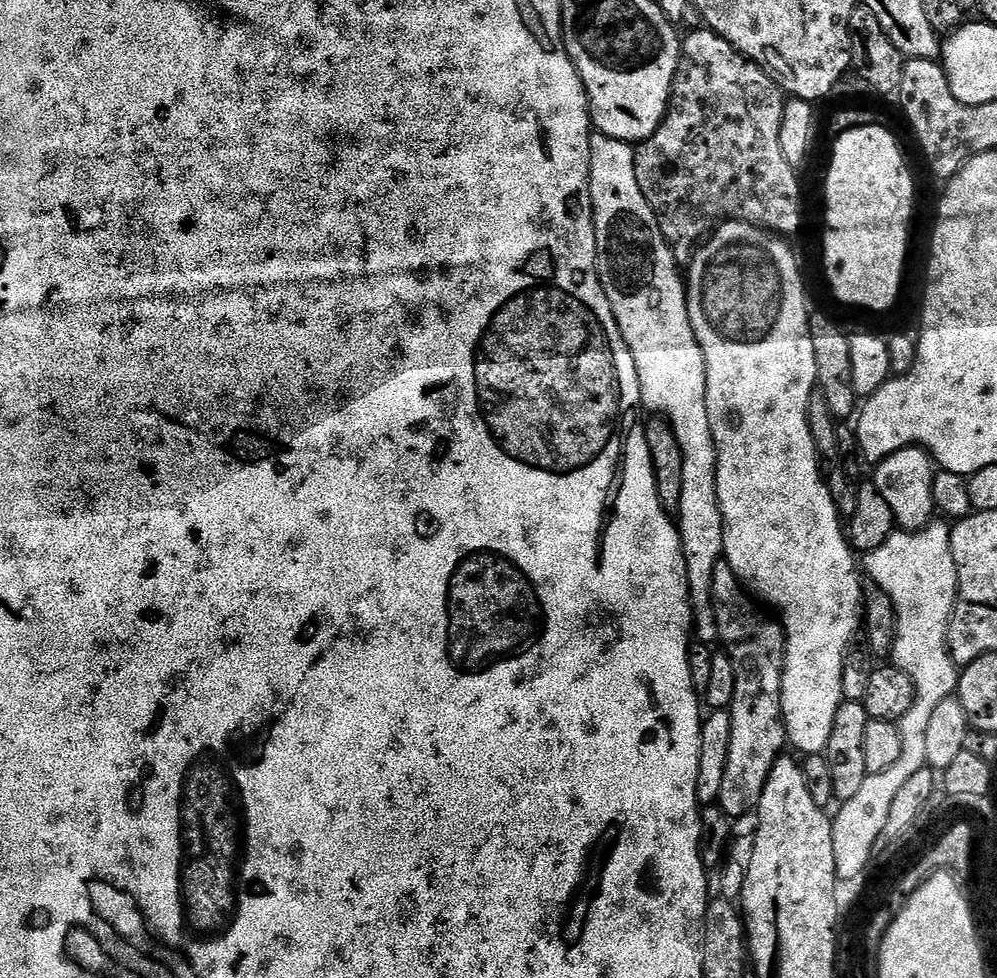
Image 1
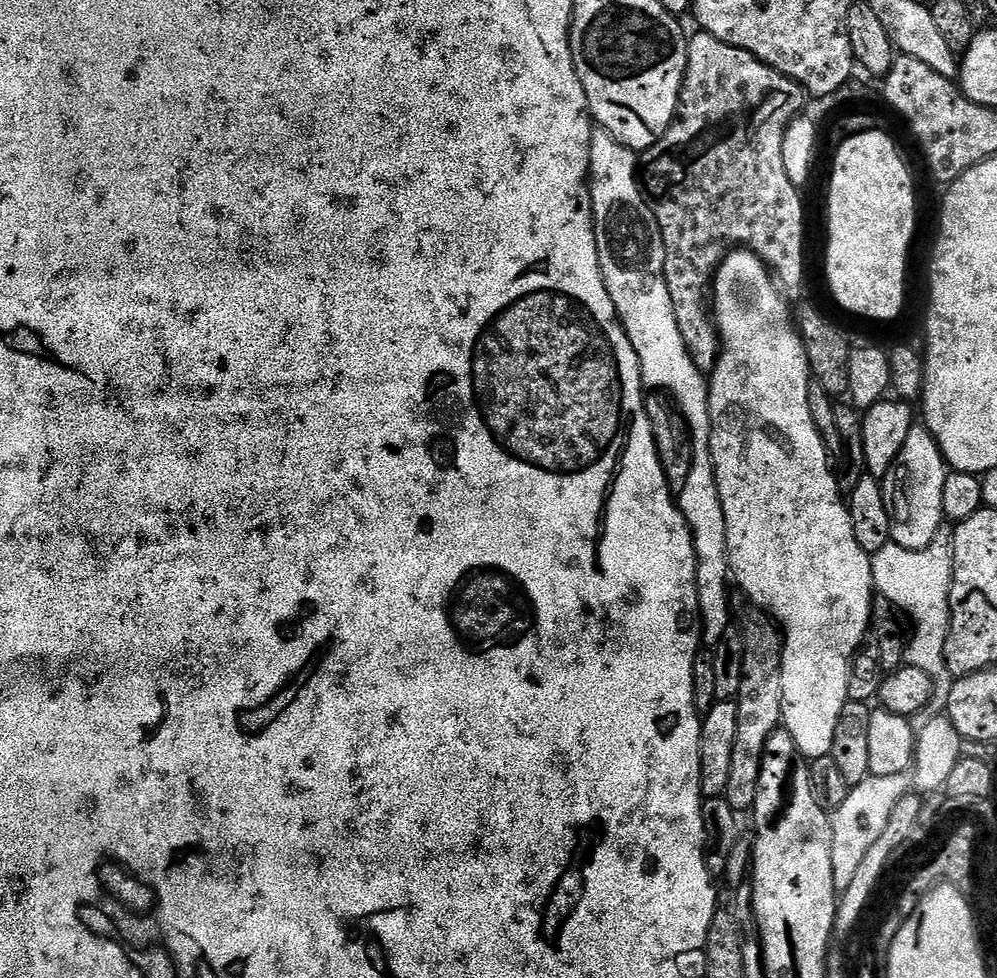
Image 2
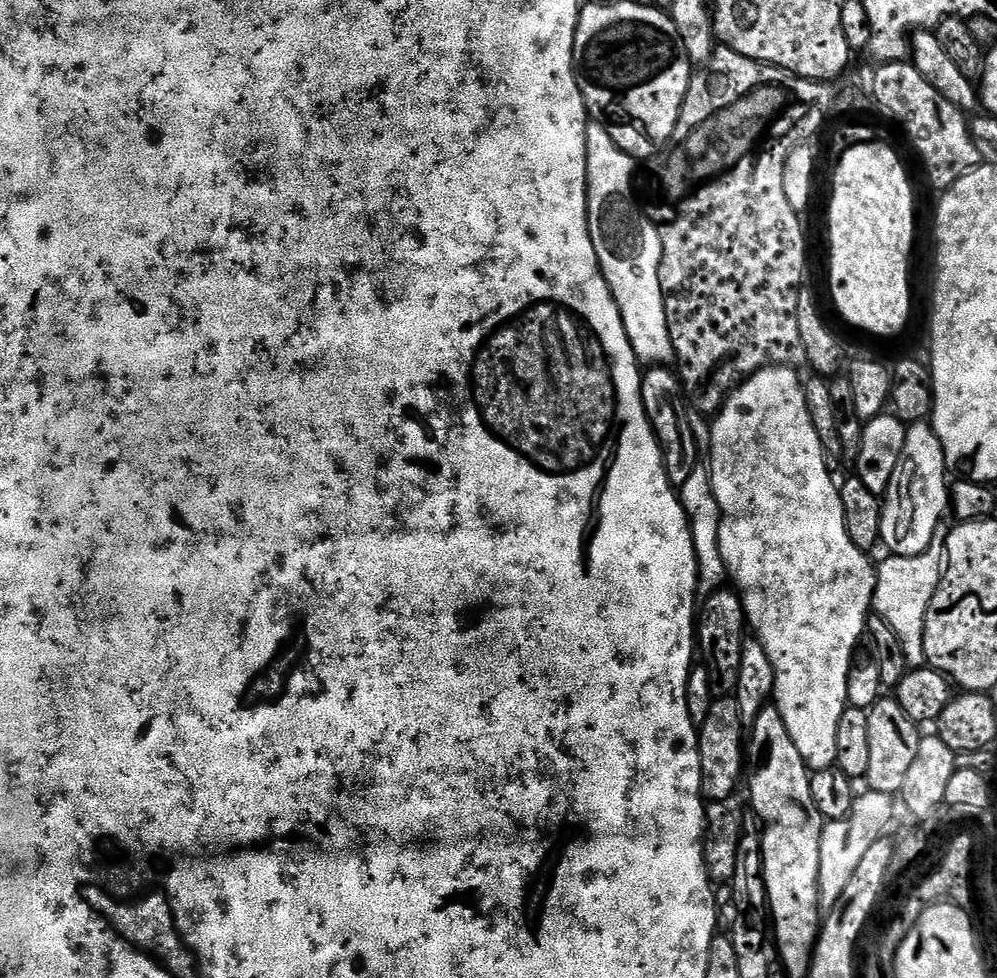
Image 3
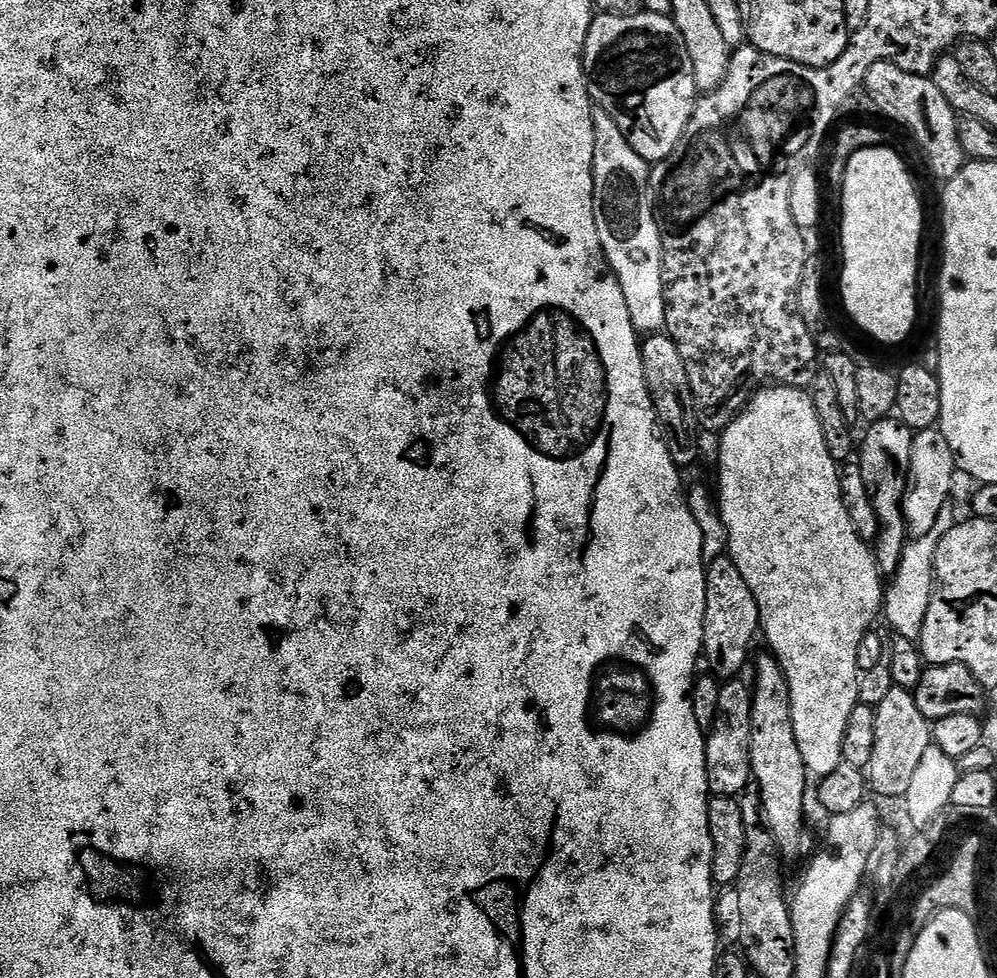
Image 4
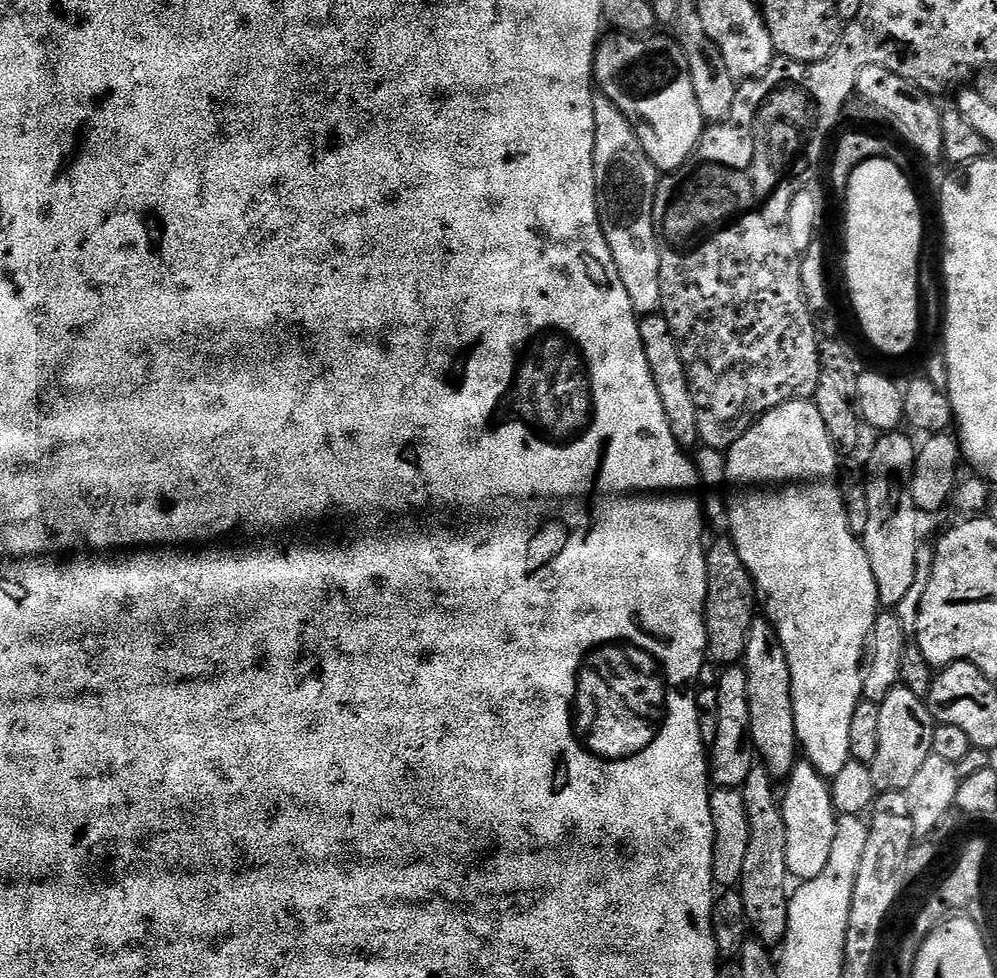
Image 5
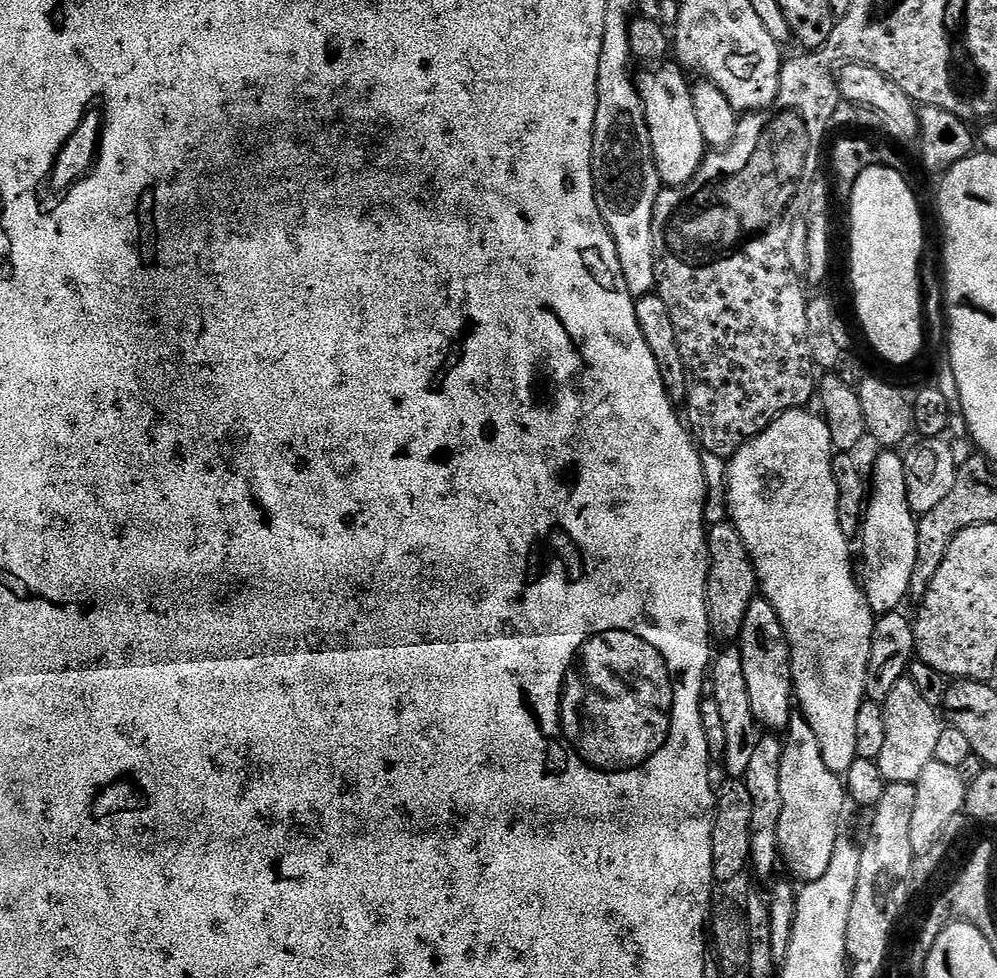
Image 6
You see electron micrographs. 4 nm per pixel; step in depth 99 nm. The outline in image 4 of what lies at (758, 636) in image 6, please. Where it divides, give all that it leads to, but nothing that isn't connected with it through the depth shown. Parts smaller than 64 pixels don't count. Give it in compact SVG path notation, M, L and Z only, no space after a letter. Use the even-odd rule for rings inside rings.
M771 654L756 660L756 684L752 693L752 780L760 790L764 819L776 835L776 843L785 857L796 856L804 844L804 795L808 792L810 773L802 762L790 706L786 674Z

